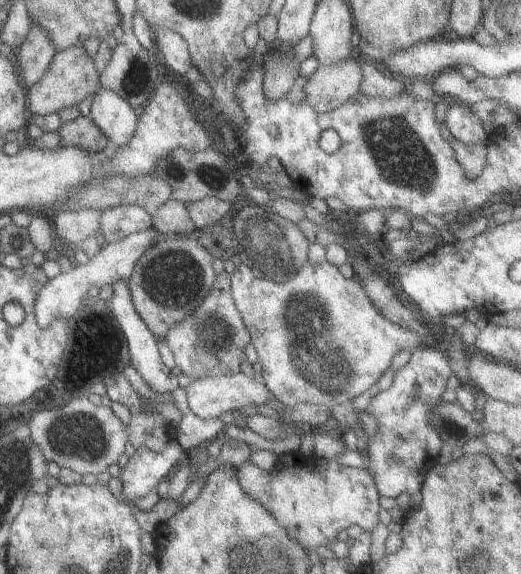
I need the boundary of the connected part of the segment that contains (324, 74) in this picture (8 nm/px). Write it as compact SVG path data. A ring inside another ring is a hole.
M355 55L337 64L319 65L317 70L307 77L303 102L307 102L318 113L345 104L359 91L361 63L362 58Z

